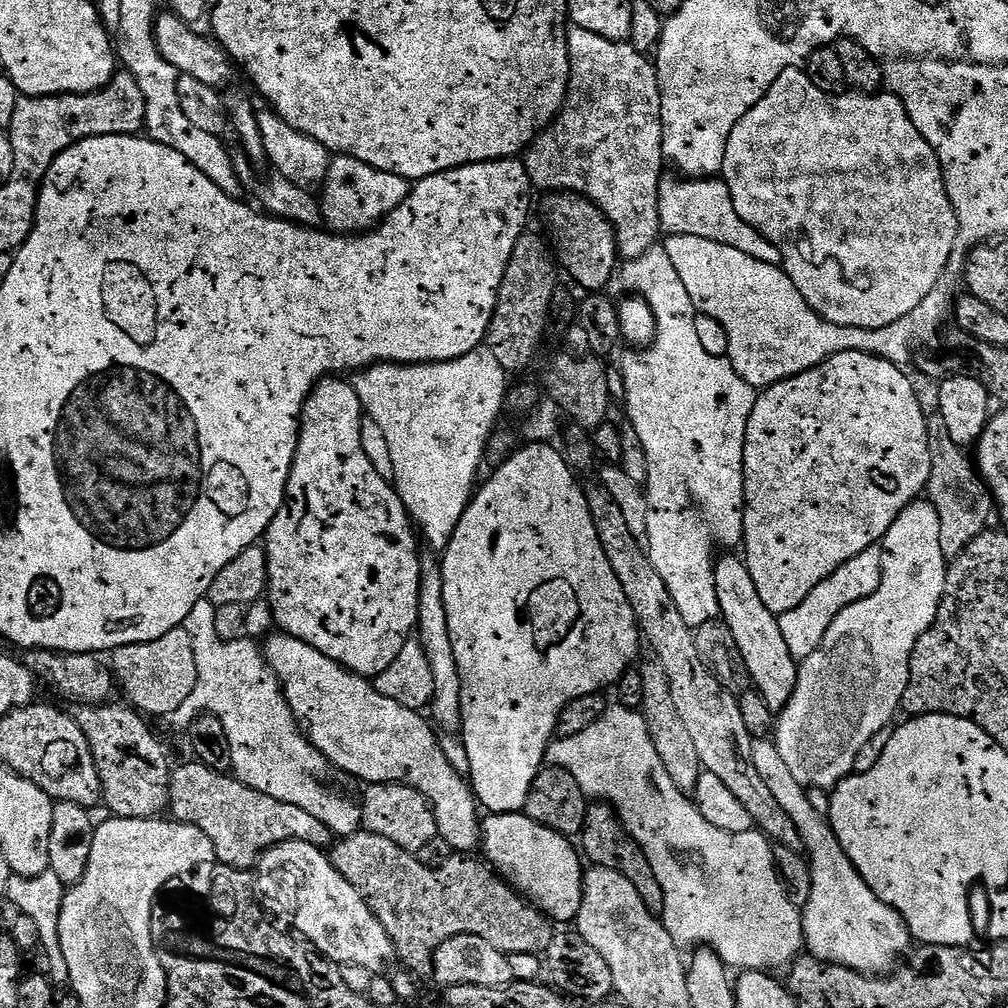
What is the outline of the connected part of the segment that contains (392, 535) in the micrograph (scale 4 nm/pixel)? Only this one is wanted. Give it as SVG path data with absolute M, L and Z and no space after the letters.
M325 378L312 387L312 392L308 395L308 401L304 403L304 409L300 415L300 441L296 443L296 457L292 463L292 473L288 479L288 493L284 496L284 505L278 510L278 514L274 518L274 522L270 522L266 535L262 540L264 553L268 555L268 590L266 593L266 601L272 607L272 616L276 619L276 624L281 633L286 636L293 636L302 642L306 642L310 646L314 646L314 650L318 650L322 654L326 654L326 658L330 658L334 662L338 662L346 670L350 670L354 674L365 678L375 678L378 674L382 674L382 670L386 670L386 666L390 666L390 662L394 662L394 658L398 658L398 653L402 651L402 646L416 632L416 618L418 616L418 590L420 589L420 557L421 551L416 550L416 540L418 544L418 536L414 531L414 525L408 515L406 506L401 502L400 496L396 493L395 487L389 481L384 480L382 475L370 464L370 459L366 458L366 453L362 450L362 422L366 417L363 406L358 402L358 394L354 390L354 386L344 378Z

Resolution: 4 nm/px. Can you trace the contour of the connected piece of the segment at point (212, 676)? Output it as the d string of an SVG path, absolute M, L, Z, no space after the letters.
M207 598L200 600L198 606L190 610L183 625L192 639L194 662L198 666L198 682L190 698L186 698L182 706L178 706L174 723L182 730L188 730L199 716L207 714L218 717L226 730L226 738L230 742L231 771L237 780L258 790L258 794L270 794L270 798L278 798L278 802L290 802L290 806L298 806L314 814L318 822L326 822L333 837L353 836L354 833L361 831L362 821L357 801L355 804L350 797L328 788L327 782L324 781L324 775L330 772L328 760L305 738L300 727L296 725L296 719L286 702L280 680L273 674L272 667L268 665L268 659L264 657L261 645L255 644L251 638L243 640L218 638L218 630L214 630L216 609L216 605L211 604Z

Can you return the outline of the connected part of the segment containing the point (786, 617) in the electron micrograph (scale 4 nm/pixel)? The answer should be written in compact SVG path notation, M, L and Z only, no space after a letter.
M880 546L862 550L862 554L854 554L854 558L850 558L850 562L838 566L838 570L834 570L834 574L830 574L830 578L818 582L818 586L814 586L814 590L810 590L810 594L806 594L806 599L798 606L794 606L794 610L786 610L780 615L778 619L782 626L782 639L786 641L790 654L797 662L810 658L810 654L814 654L814 650L818 650L818 646L822 646L822 638L826 638L826 630L830 630L830 622L834 622L834 618L838 618L838 614L842 614L842 610L846 610L846 606L854 606L854 602L862 602L862 598L870 598L870 594L874 594L874 590L878 590L878 582L882 582L883 557L884 549Z

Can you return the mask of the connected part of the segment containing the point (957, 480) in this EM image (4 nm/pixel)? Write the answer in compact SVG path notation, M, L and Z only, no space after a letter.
M939 414L927 417L928 445L930 446L930 478L926 489L928 503L938 510L938 522L942 526L941 545L945 560L956 560L989 527L988 519L994 516L994 501L988 485L980 479L973 459L963 447L950 438L946 422Z

